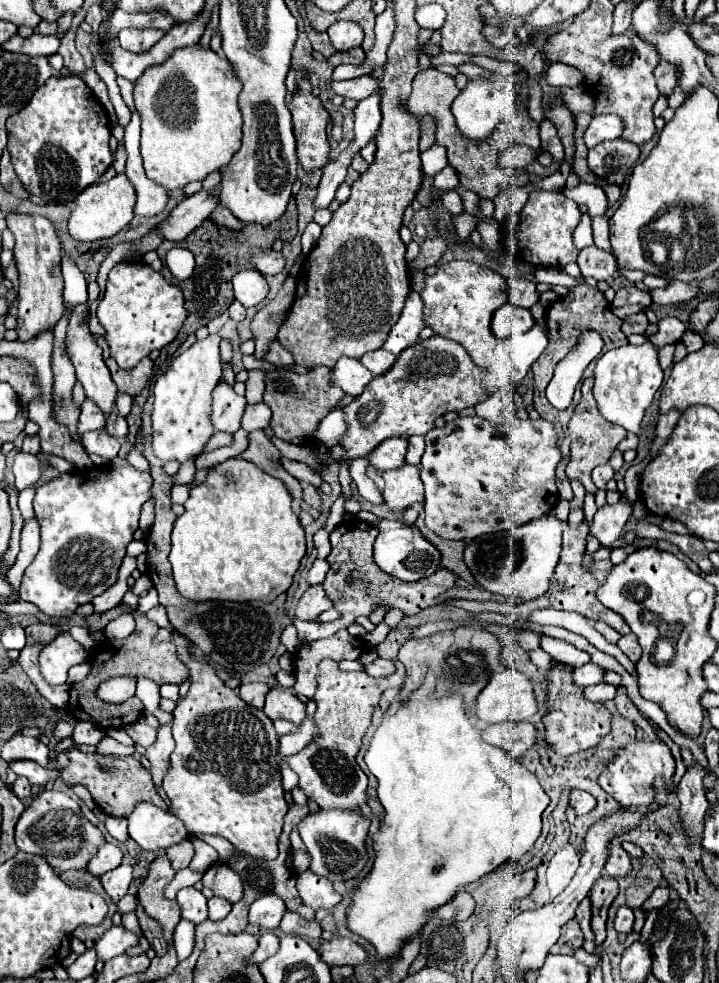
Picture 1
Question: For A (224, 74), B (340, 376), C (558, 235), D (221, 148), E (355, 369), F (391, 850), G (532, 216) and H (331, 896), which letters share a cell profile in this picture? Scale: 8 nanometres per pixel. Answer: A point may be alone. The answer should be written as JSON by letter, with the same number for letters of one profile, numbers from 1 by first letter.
{"A":1,"B":2,"C":3,"D":1,"E":2,"F":4,"G":3,"H":5}

